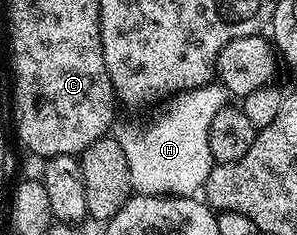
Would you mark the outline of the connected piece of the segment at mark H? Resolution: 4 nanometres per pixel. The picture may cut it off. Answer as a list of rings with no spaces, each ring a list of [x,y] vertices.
[[[211,84],[175,93],[169,99],[166,110],[155,116],[154,122],[130,122],[127,126],[119,125],[116,137],[120,148],[124,148],[124,156],[128,156],[128,172],[130,184],[135,195],[157,194],[159,196],[194,196],[205,187],[211,166],[215,160],[208,148],[208,132],[212,124],[212,116],[227,105],[228,95],[221,84]]]

